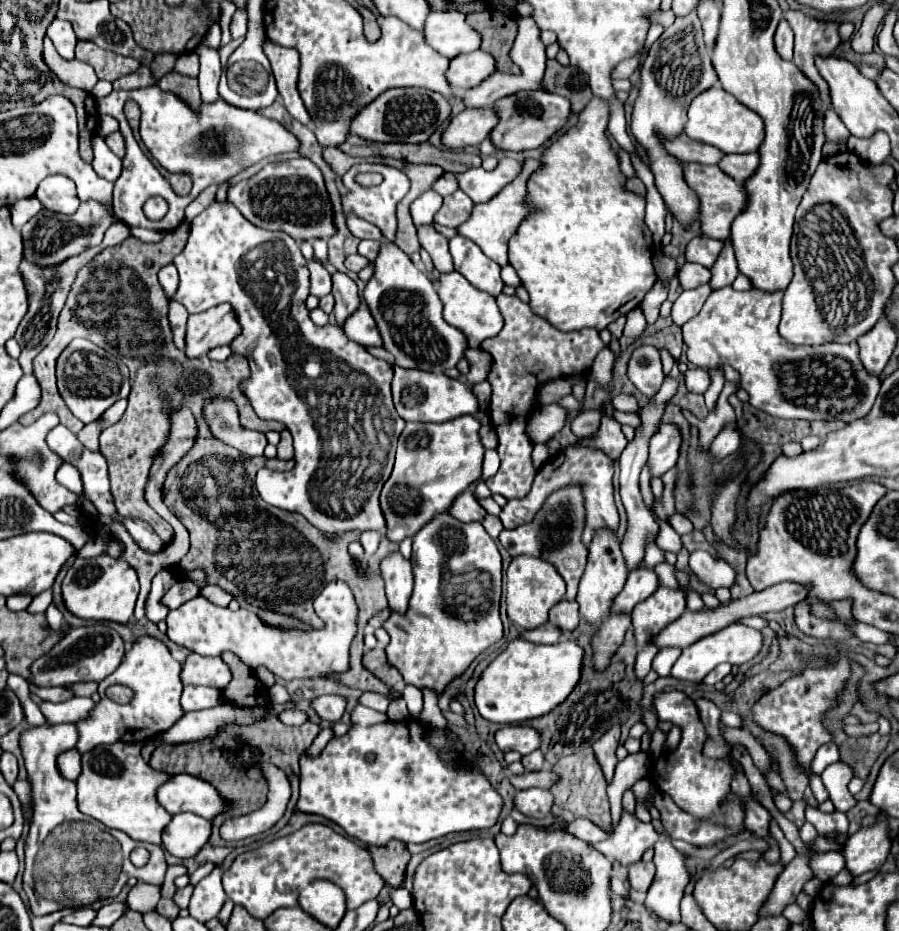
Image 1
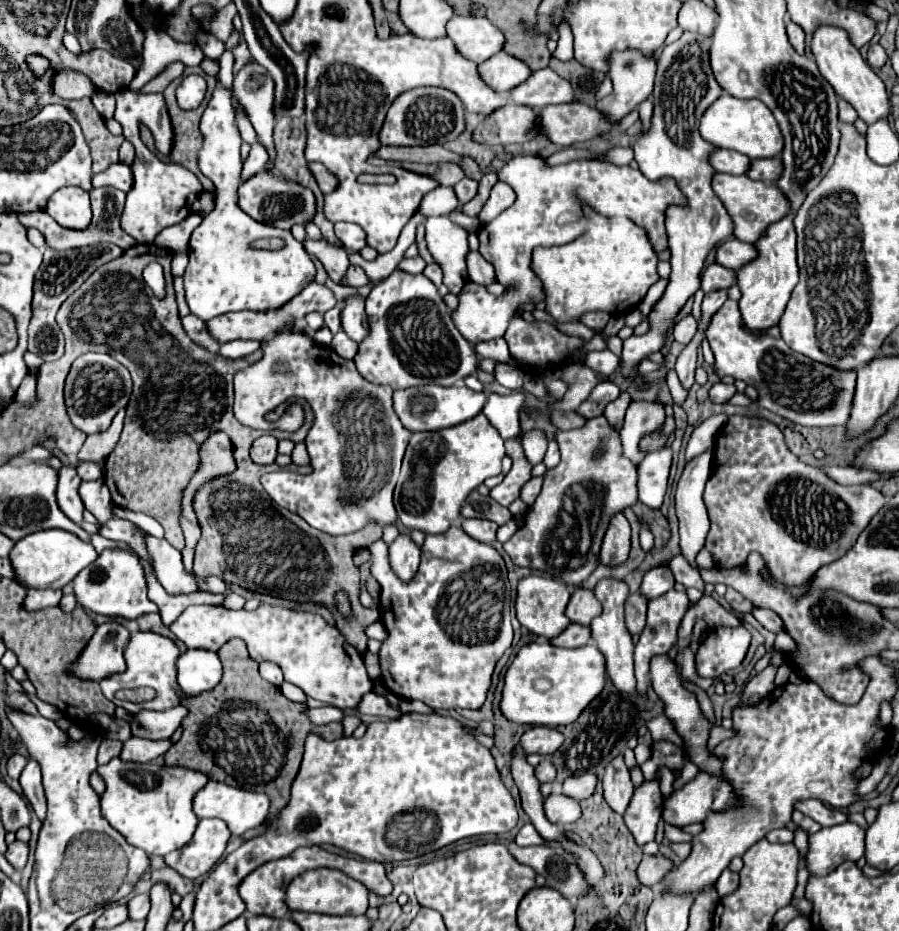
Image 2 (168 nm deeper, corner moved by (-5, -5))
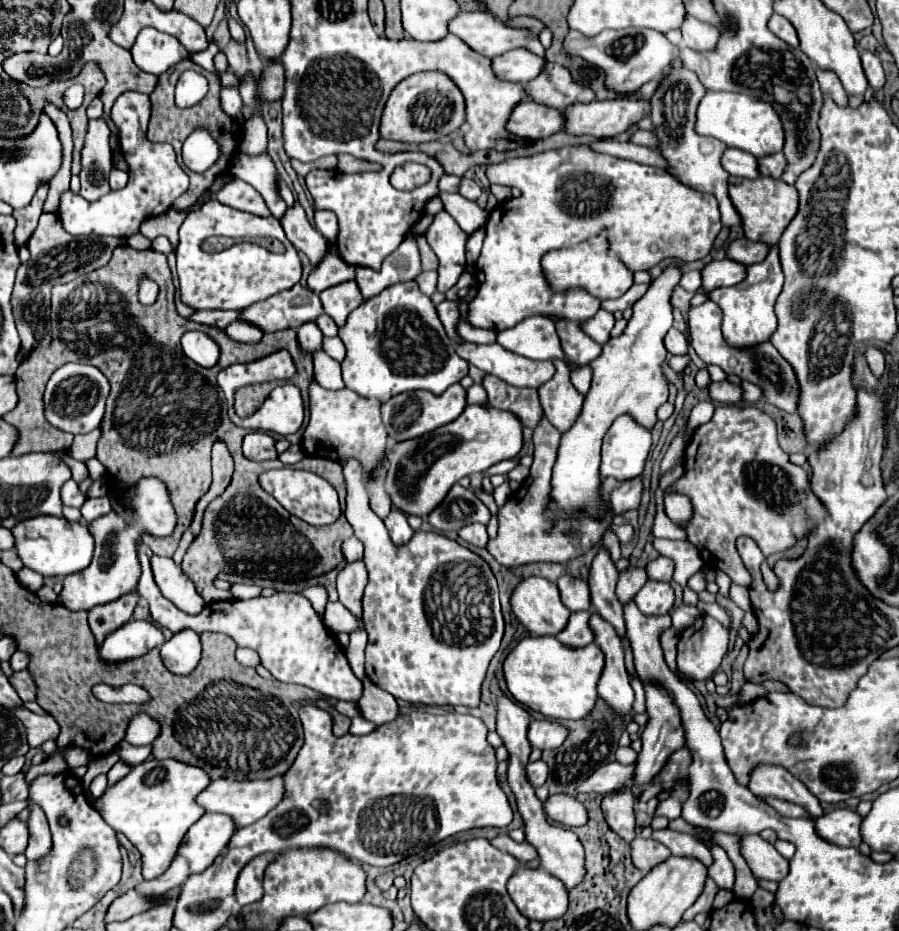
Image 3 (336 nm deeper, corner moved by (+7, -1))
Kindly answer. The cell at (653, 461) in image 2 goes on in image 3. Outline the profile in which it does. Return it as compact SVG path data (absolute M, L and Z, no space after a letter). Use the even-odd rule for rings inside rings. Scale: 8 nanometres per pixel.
M632 479L630 483L618 485L614 491L610 491L610 513L616 517L620 513L626 513L630 509L638 509L640 505L640 493L642 493L642 481Z

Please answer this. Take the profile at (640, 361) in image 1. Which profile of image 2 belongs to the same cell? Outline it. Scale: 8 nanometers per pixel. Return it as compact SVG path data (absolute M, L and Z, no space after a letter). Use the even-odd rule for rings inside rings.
M632 401L626 411L624 427L620 429L624 455L638 465L644 459L644 453L638 449L642 435L660 429L664 419L664 405L658 401Z

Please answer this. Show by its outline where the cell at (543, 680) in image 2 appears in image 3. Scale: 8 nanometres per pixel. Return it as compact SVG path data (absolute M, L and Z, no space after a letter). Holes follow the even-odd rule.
M524 637L504 661L504 677L510 695L532 711L554 719L582 719L598 699L598 679L604 669L604 653L596 643L580 649L562 645L556 637Z

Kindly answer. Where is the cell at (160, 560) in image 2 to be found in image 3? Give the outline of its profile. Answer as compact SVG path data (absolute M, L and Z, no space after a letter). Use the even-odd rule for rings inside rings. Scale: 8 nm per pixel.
M152 557L152 571L156 577L156 583L166 599L170 599L178 609L186 611L188 615L198 615L204 609L204 599L196 593L194 583L188 579L188 575L172 563L172 559Z

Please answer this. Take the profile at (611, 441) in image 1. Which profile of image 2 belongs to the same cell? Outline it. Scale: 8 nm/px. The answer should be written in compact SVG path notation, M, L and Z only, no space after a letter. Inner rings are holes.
M602 415L590 419L586 427L580 427L574 431L556 431L556 441L562 453L562 461L558 467L546 471L544 487L536 503L532 505L532 513L526 515L524 527L518 529L504 543L504 551L518 567L546 571L552 577L558 577L572 587L580 587L590 577L590 573L598 567L600 543L610 523L610 515L638 503L638 493L636 493L638 473L636 473L636 465L630 463L630 459L626 459L622 451L620 433L612 429Z

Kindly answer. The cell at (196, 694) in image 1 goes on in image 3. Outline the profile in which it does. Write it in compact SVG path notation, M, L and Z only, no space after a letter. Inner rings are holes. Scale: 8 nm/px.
M123 740L115 751L126 765L134 768L149 757L152 753L152 745L136 747Z

